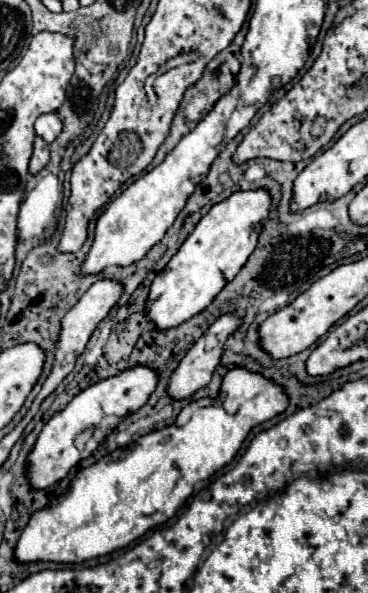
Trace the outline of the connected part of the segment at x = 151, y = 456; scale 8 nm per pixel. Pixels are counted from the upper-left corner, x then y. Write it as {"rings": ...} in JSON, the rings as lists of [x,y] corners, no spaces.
{"rings":[[[234,368],[224,376],[220,394],[216,398],[200,398],[182,408],[176,422],[166,426],[164,430],[154,430],[146,436],[140,436],[128,448],[118,448],[96,464],[80,470],[70,484],[70,490],[58,500],[52,500],[44,510],[36,512],[28,526],[24,528],[18,546],[16,560],[18,562],[64,562],[64,564],[80,564],[84,560],[92,560],[98,556],[106,556],[114,550],[126,548],[130,542],[146,534],[150,528],[164,524],[170,520],[176,510],[186,502],[192,494],[192,486],[200,480],[208,480],[214,472],[232,462],[236,452],[240,450],[248,432],[278,414],[282,414],[288,406],[288,396],[280,386],[266,380],[260,374],[252,374],[244,368]]]}

